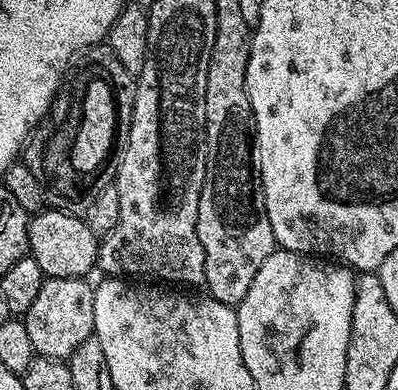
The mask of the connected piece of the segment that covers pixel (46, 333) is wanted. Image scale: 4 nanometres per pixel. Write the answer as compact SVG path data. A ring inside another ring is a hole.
M47 278L24 316L32 348L39 358L68 360L84 340L94 337L94 286L86 278Z

